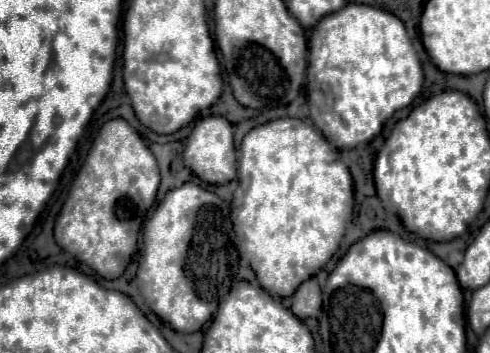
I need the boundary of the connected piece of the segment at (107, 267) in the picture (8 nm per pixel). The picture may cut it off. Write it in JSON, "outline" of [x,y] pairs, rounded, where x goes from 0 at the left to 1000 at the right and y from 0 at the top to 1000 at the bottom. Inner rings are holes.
{"outline":[[[253,334],[220,340],[204,363],[163,487],[155,493],[155,504],[147,516],[139,561],[127,578],[127,595],[110,635],[114,640],[110,646],[114,691],[122,703],[131,703],[139,720],[147,720],[151,731],[159,731],[163,742],[180,748],[200,782],[208,782],[216,793],[233,793],[233,788],[249,782],[257,754],[265,748],[269,720],[278,714],[282,657],[286,657],[298,601],[314,578],[322,521],[327,521],[322,459],[318,459],[314,436],[306,431],[306,419],[298,414],[298,402],[290,397],[290,385]]]}

